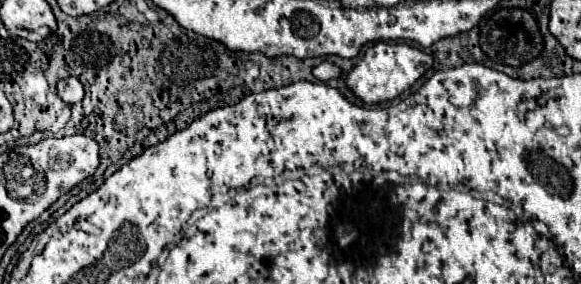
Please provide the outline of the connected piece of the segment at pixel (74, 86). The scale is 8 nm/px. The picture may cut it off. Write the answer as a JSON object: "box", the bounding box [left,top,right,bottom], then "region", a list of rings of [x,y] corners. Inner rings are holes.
{"box":[58,76,84,104],"region":[[[68,76],[64,80],[58,82],[58,96],[66,102],[66,104],[76,104],[84,98],[84,88],[80,84],[78,78]]]}

